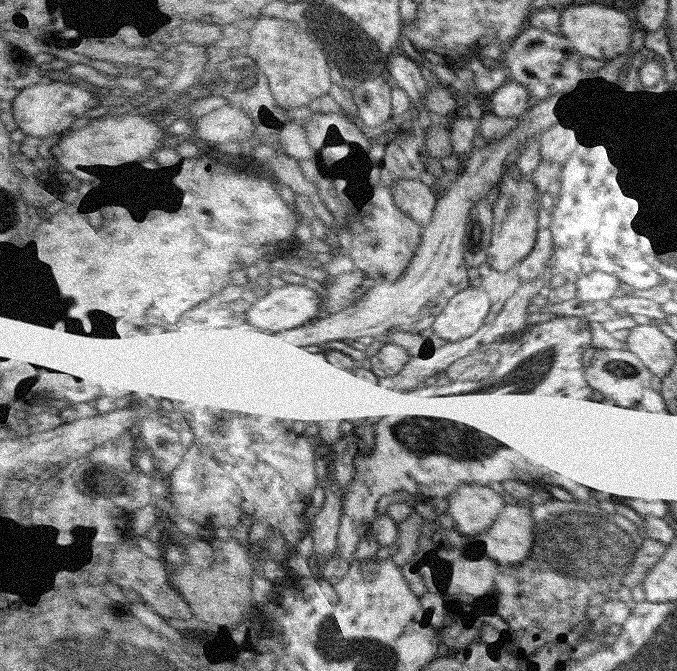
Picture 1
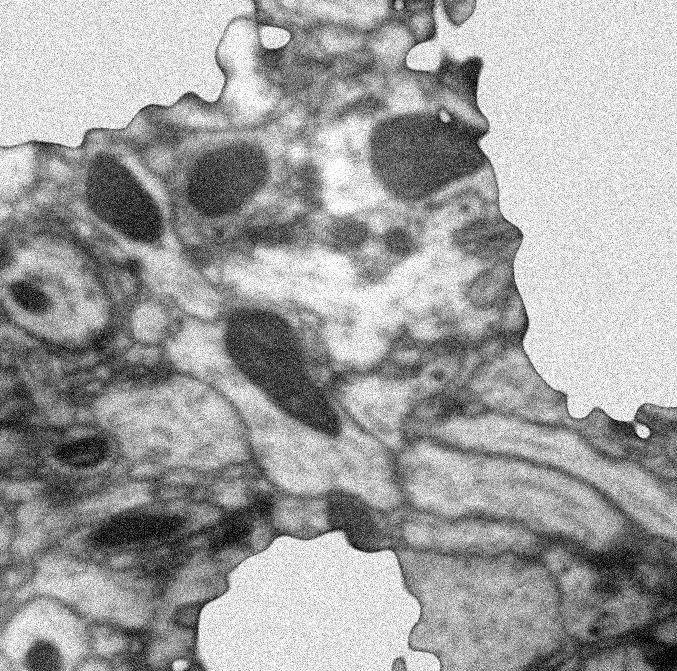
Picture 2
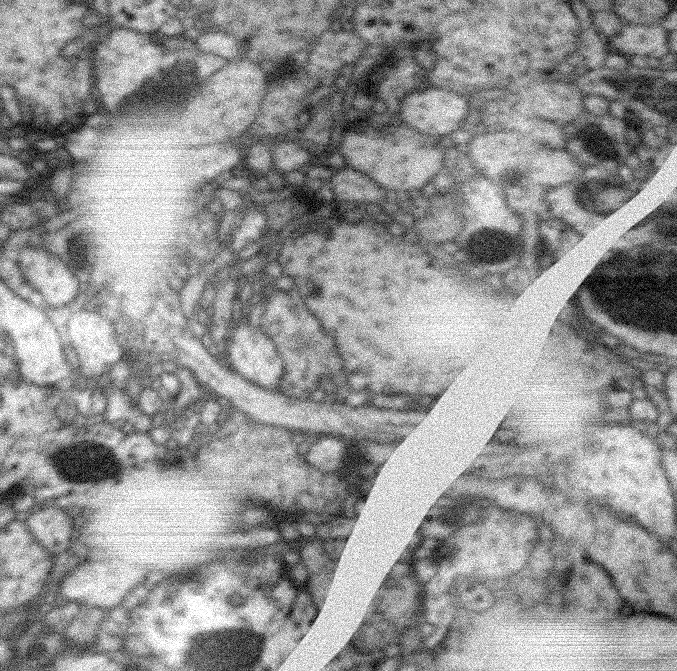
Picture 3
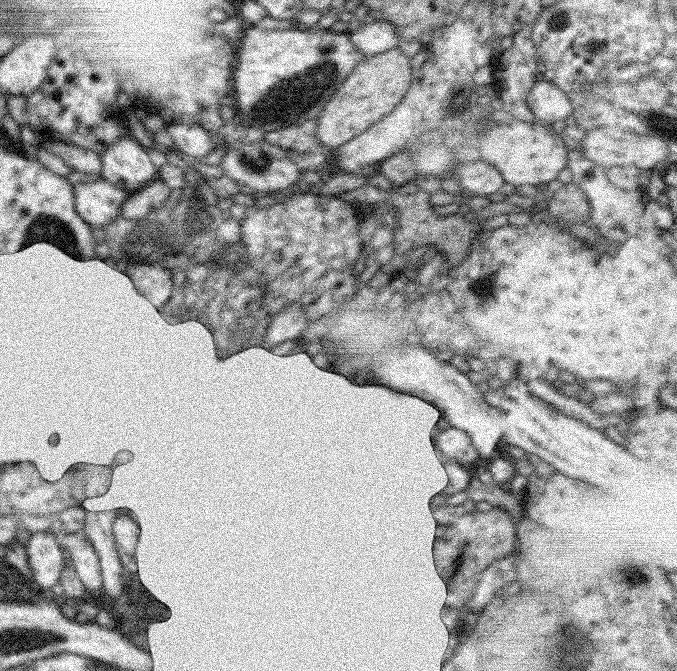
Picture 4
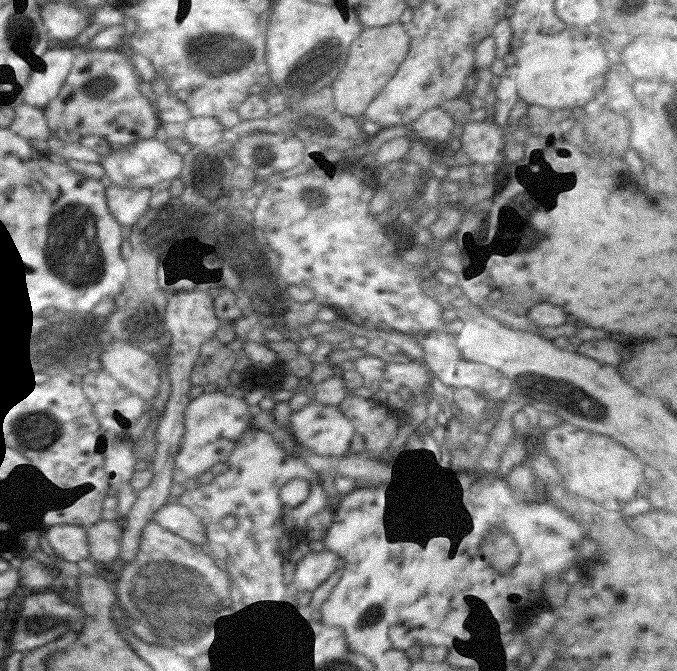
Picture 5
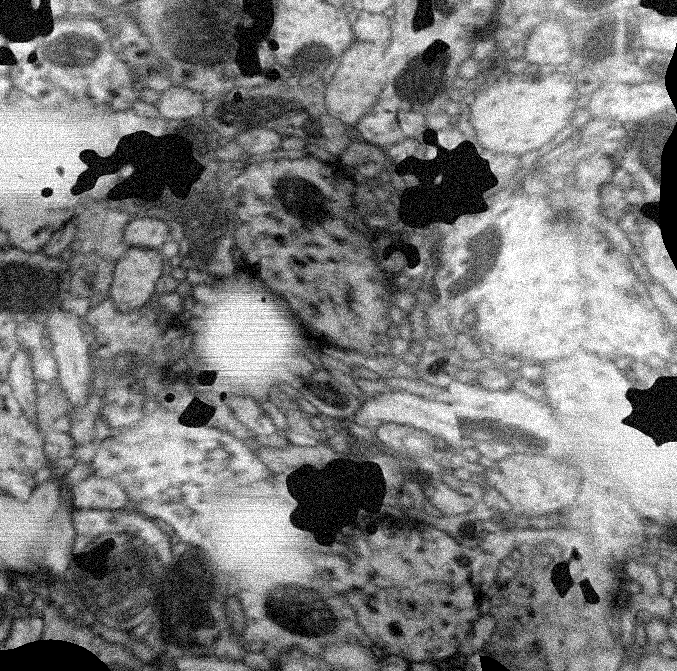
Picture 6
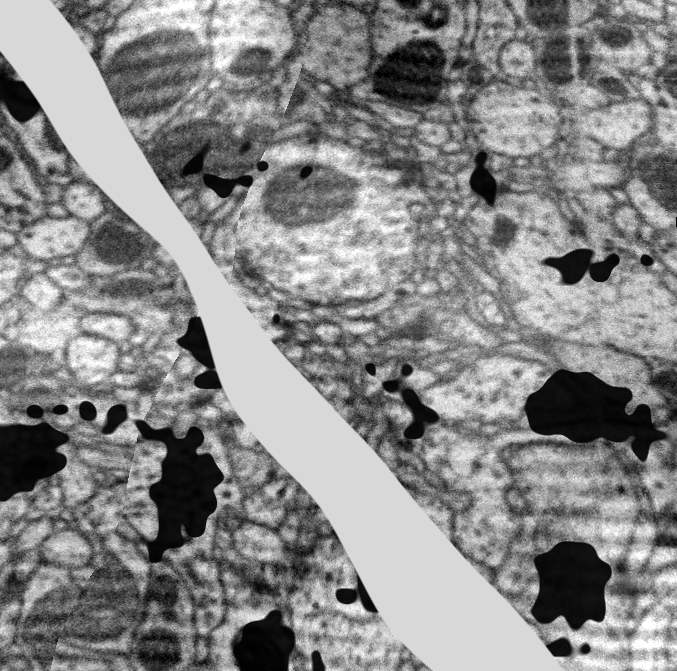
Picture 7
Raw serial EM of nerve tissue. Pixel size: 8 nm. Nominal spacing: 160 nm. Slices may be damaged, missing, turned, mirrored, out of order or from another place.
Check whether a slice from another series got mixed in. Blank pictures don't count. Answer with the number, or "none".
2

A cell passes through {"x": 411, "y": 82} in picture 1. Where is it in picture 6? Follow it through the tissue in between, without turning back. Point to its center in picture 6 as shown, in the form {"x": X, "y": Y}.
{"x": 180, "y": 104}

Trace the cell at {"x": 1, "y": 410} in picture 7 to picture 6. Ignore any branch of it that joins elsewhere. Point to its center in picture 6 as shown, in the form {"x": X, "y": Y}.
{"x": 20, "y": 375}

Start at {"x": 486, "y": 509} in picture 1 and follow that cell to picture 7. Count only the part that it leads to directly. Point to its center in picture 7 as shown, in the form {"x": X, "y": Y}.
{"x": 68, "y": 548}

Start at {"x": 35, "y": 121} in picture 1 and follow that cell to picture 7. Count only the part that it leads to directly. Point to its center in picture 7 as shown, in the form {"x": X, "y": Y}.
{"x": 519, "y": 58}

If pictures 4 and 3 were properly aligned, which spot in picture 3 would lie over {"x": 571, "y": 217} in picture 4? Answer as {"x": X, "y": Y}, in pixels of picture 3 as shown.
{"x": 452, "y": 235}

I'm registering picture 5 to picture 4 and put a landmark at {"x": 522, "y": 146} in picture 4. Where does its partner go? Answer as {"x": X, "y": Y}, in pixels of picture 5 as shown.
{"x": 541, "y": 62}

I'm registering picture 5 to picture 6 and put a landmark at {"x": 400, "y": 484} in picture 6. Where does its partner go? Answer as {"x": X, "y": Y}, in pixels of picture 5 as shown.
{"x": 472, "y": 432}

